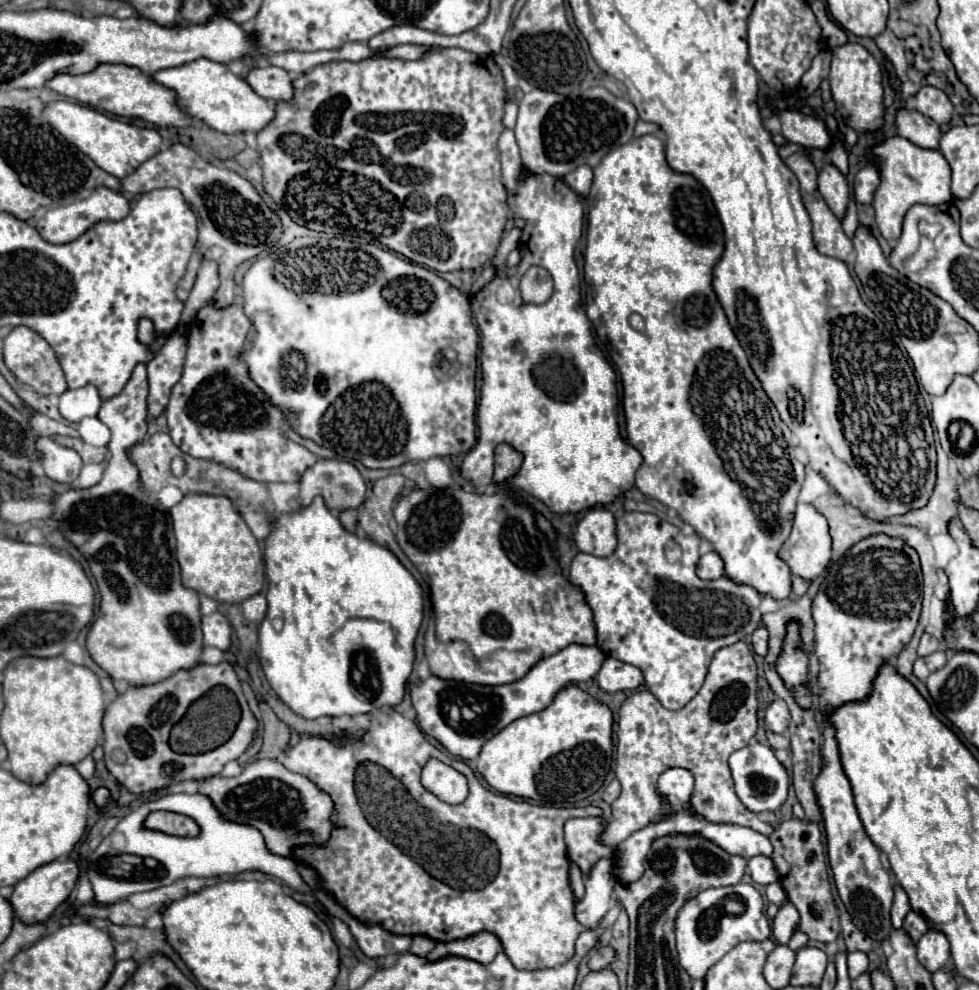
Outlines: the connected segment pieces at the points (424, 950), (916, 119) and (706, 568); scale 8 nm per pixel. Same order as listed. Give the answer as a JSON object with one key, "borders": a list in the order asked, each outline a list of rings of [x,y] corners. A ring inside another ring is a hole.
{"borders":[[[[414,935],[414,937],[412,937],[412,945],[410,945],[408,953],[418,955],[418,957],[426,957],[426,955],[428,955],[434,947],[436,947],[436,941],[432,941],[430,937],[424,937],[424,935]]],[[[900,109],[896,115],[896,127],[904,139],[912,141],[922,149],[938,149],[940,145],[940,137],[942,137],[940,125],[918,111]]],[[[710,551],[706,555],[700,557],[698,565],[696,565],[696,575],[700,579],[718,579],[724,575],[724,561],[718,553]]]]}

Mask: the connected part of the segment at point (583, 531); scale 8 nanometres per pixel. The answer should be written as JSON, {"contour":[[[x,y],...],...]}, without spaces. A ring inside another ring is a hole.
{"contour":[[[604,507],[590,509],[576,527],[574,541],[582,553],[608,557],[616,549],[616,519]]]}

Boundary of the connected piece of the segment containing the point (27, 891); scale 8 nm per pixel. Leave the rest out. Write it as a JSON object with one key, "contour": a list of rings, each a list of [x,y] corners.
{"contour":[[[62,857],[62,859],[56,859],[52,863],[46,863],[38,869],[34,869],[26,879],[22,879],[12,897],[8,899],[14,907],[14,913],[16,917],[20,917],[24,923],[38,923],[38,921],[46,921],[50,919],[50,915],[56,911],[56,907],[60,903],[64,903],[70,895],[70,891],[76,887],[76,881],[78,881],[78,863],[70,857]]]}

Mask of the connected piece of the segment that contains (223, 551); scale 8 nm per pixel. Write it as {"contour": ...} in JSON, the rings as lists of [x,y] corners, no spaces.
{"contour":[[[186,495],[170,509],[184,587],[220,603],[242,603],[264,587],[262,549],[228,497]]]}

